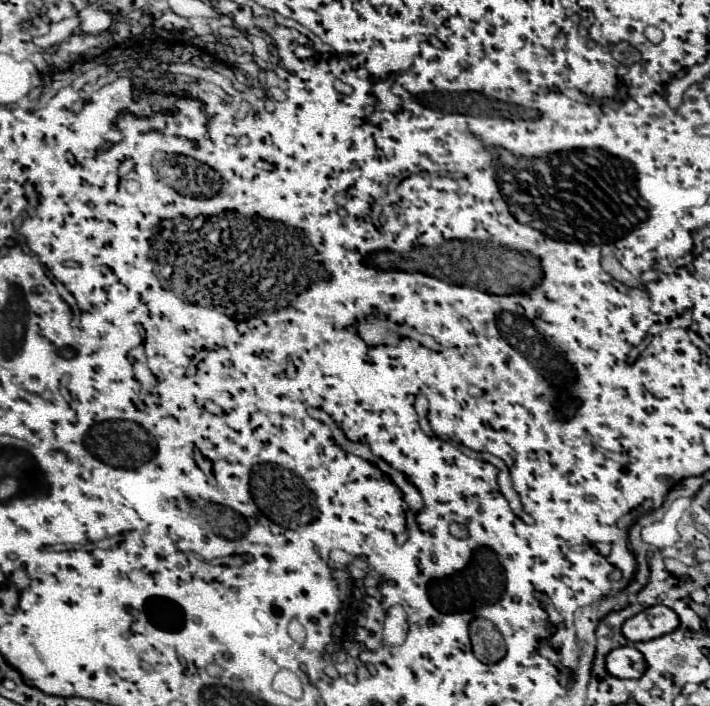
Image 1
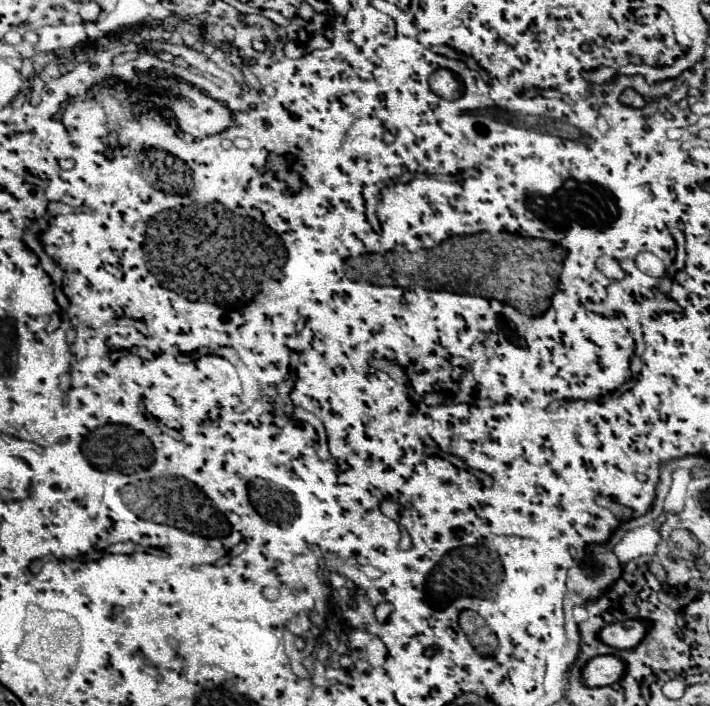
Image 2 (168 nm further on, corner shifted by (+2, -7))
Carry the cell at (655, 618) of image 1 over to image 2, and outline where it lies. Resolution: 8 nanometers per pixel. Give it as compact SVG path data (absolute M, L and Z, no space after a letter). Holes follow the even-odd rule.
M626 619L620 623L610 623L606 625L598 637L602 643L616 647L616 649L632 649L636 647L642 637L646 635L646 623L640 619Z

